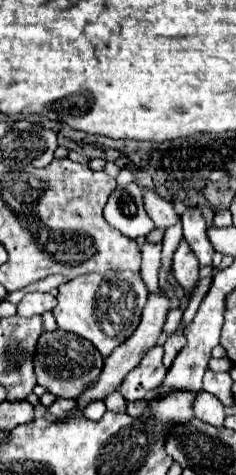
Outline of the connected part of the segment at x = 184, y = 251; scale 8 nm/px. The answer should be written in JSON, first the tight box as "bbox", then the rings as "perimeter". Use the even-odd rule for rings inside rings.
{"bbox":[172,240,200,296],"perimeter":[[[182,240],[180,246],[178,246],[178,250],[176,250],[176,254],[174,254],[172,274],[174,274],[174,278],[178,280],[178,284],[180,284],[190,296],[192,296],[192,294],[196,292],[196,288],[198,288],[198,280],[200,280],[198,270],[200,270],[200,266],[198,266],[198,260],[196,260],[194,252],[192,252],[190,246]]]}

